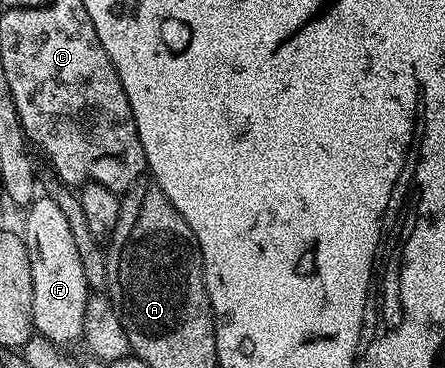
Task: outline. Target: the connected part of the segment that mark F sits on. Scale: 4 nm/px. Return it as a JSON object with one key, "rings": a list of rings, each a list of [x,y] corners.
{"rings":[[[51,197],[34,199],[24,215],[23,238],[31,261],[36,334],[60,345],[80,344],[85,333],[85,314],[91,292],[87,273],[83,273],[83,264],[79,261],[79,249],[75,249],[75,237],[71,237],[71,225],[67,225],[67,216]]]}

